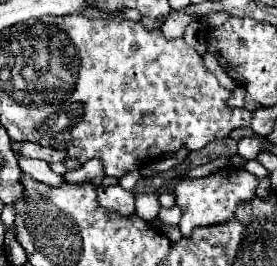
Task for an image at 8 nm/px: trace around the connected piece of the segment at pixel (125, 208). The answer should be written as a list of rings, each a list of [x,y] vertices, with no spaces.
[[[100,186],[98,188],[98,202],[100,206],[106,206],[108,210],[120,212],[120,214],[132,214],[134,212],[134,194],[118,186]]]

